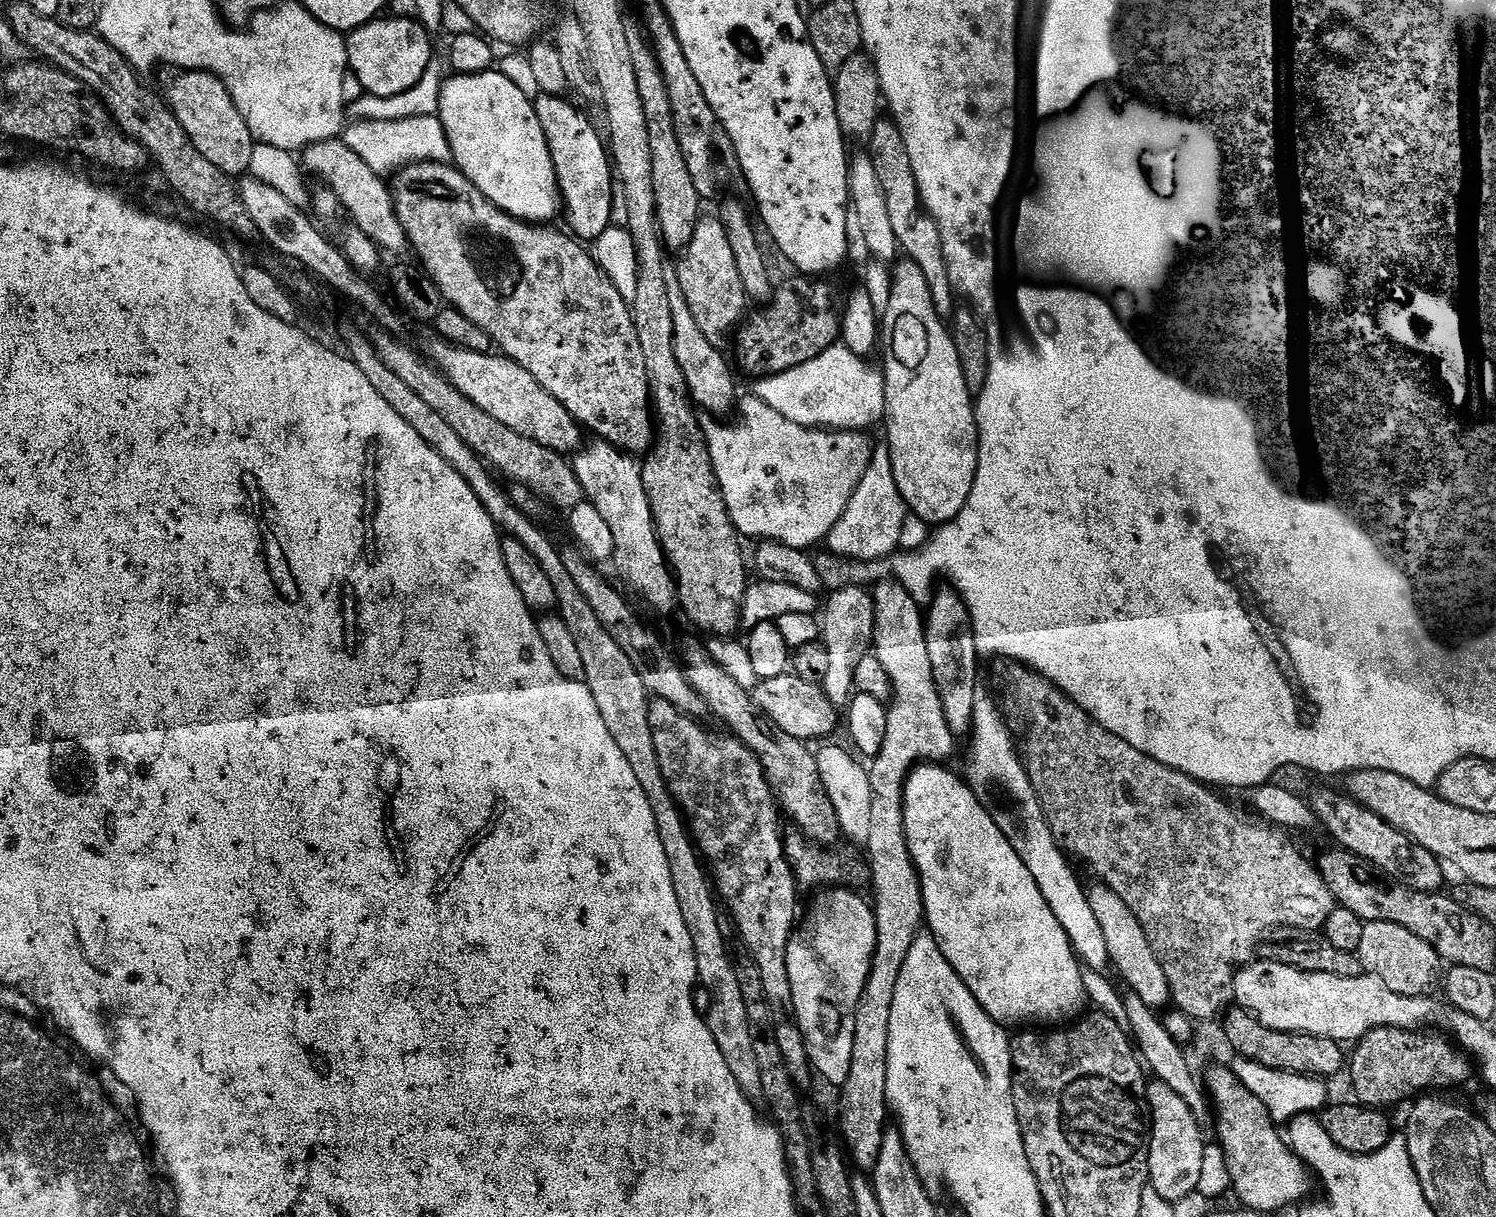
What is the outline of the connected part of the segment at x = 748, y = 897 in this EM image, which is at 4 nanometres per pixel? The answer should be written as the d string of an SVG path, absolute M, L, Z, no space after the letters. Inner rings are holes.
M649 699L648 717L650 730L654 734L654 750L658 750L658 766L662 766L662 778L679 804L693 841L706 861L716 896L722 901L727 915L736 923L738 939L748 947L754 962L758 962L758 971L762 974L762 990L766 990L770 1010L774 1010L774 1026L778 1034L778 1047L782 1049L782 1058L786 1058L786 1066L793 1082L804 1086L814 1080L814 1069L808 1063L804 1035L794 1019L794 994L790 990L790 974L786 970L786 950L798 924L798 885L792 872L792 864L788 860L785 833L780 833L782 813L776 796L758 758L737 736L719 736L718 733L703 728L699 719L682 714L665 700Z

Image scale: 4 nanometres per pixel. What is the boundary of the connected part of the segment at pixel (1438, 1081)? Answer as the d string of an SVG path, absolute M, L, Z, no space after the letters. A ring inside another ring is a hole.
M1375 1028L1355 1041L1353 1048L1356 1049L1350 1052L1352 1088L1356 1091L1355 1099L1366 1108L1388 1110L1391 1104L1411 1101L1425 1090L1464 1084L1474 1076L1473 1061L1447 1035L1432 1030Z

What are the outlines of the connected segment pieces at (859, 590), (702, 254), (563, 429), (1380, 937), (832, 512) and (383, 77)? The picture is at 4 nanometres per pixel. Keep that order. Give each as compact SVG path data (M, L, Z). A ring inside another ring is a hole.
M861 585L832 592L826 600L821 621L821 641L829 654L829 671L822 683L824 694L832 705L847 705L855 691L854 672L872 648L874 604L871 593Z
M701 218L696 221L690 242L679 260L675 283L694 314L694 322L698 322L698 330L702 330L712 344L719 345L720 339L745 319L744 307L750 304L748 295L744 293L742 278L738 278L734 250L730 250L730 242L719 219Z
M433 339L427 355L431 363L460 391L478 410L486 410L502 426L510 426L514 434L522 434L542 446L561 454L572 454L581 447L581 425L576 419L518 362L503 354L478 354L456 348L445 340ZM432 355L432 357L430 356Z
M1394 922L1365 923L1358 955L1365 973L1378 978L1378 982L1382 982L1382 986L1386 986L1386 990L1394 994L1427 996L1433 991L1431 988L1435 984L1437 987L1442 976L1442 961L1437 952L1429 944L1422 942L1418 934L1410 934L1410 930Z
M748 394L748 397L741 399L738 404L740 408L740 421L737 424L720 424L724 422L712 422L716 424L707 425L706 443L708 445L708 457L712 463L712 473L716 476L716 484L720 488L720 494L724 499L724 506L728 511L728 516L732 519L732 524L736 527L737 533L741 537L753 536L753 541L775 542L787 548L799 548L801 550L812 550L816 543L824 542L838 518L842 516L842 510L850 502L858 482L862 482L862 474L870 464L874 440L868 437L863 431L841 432L839 430L825 430L822 428L803 428L778 414L776 410L770 410L766 402L762 402L755 394Z
M377 18L360 28L352 29L347 37L348 67L358 76L365 93L390 98L410 91L433 63L433 37L415 19Z

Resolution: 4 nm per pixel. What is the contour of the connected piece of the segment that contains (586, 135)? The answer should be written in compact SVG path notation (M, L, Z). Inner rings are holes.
M541 94L534 103L538 122L542 122L542 134L546 134L550 158L554 162L562 204L566 212L568 208L567 227L573 237L592 242L606 227L606 209L614 188L612 169L606 159L606 144L601 133L599 136L595 126L574 105L567 104L566 101L564 96Z

